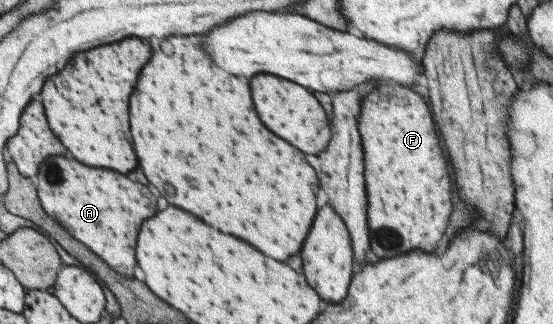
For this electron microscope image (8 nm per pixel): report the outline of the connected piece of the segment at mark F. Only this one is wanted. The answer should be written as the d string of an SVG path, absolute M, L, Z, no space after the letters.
M387 82L372 88L359 105L370 250L380 259L410 250L437 252L434 246L446 230L454 190L450 166L438 144L430 108L408 87Z

